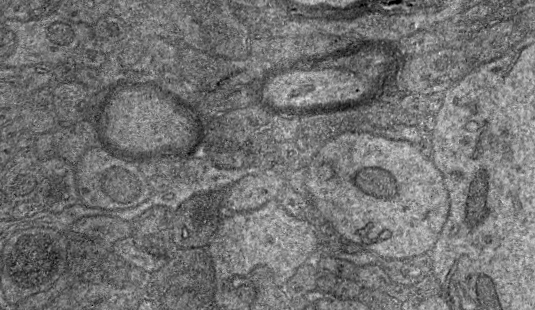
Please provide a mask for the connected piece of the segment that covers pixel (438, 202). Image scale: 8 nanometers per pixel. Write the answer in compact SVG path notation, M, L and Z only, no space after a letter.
M346 131L327 141L307 166L306 196L319 212L333 225L335 232L345 242L359 244L382 259L408 259L430 253L436 243L449 213L449 195L441 172L431 158L422 155L417 145L406 140L393 140L362 131Z

